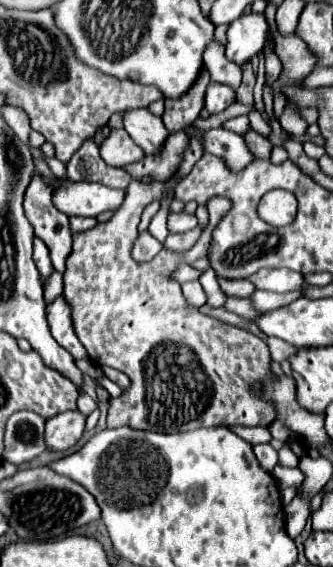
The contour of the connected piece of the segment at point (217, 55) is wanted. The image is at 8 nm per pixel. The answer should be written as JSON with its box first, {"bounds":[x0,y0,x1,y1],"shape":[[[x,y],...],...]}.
{"bounds":[204,40,242,90],"shape":[[[214,40],[212,46],[206,50],[204,54],[204,64],[206,70],[210,72],[210,80],[216,84],[226,84],[232,90],[236,90],[240,86],[242,80],[242,70],[238,64],[232,64],[226,56],[224,56],[224,48]]]}

